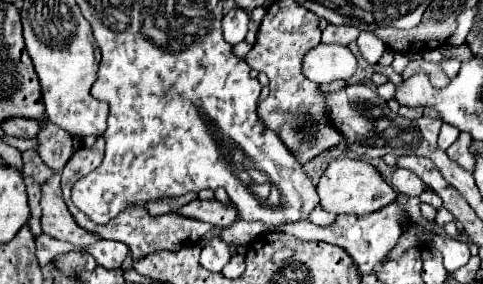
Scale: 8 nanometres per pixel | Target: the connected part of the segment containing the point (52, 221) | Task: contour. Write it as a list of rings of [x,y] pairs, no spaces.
[[[60,174],[50,176],[44,184],[42,184],[42,232],[56,238],[56,240],[66,240],[74,246],[90,246],[94,242],[98,242],[100,238],[94,238],[92,234],[86,234],[86,230],[82,230],[72,214],[66,208],[66,202],[62,198],[60,192]]]

